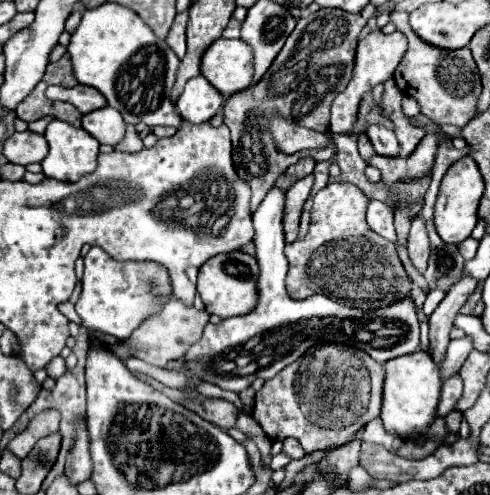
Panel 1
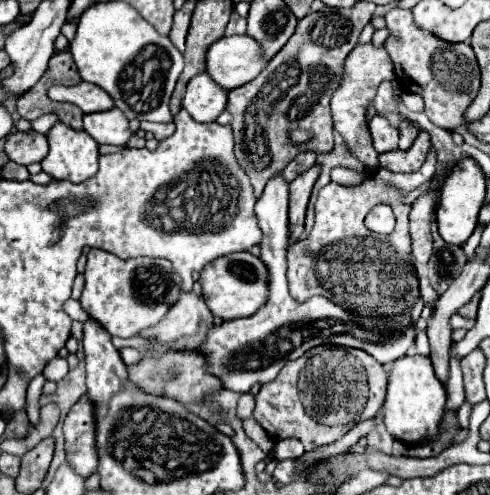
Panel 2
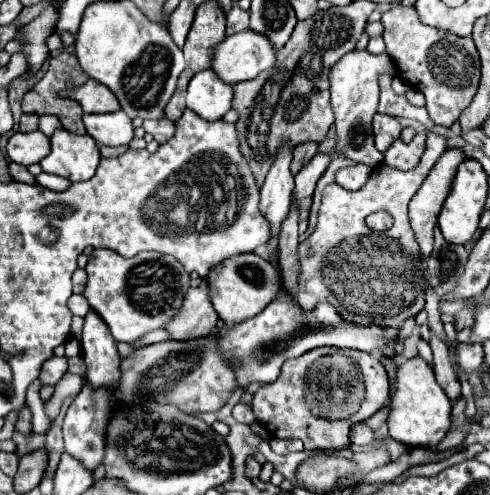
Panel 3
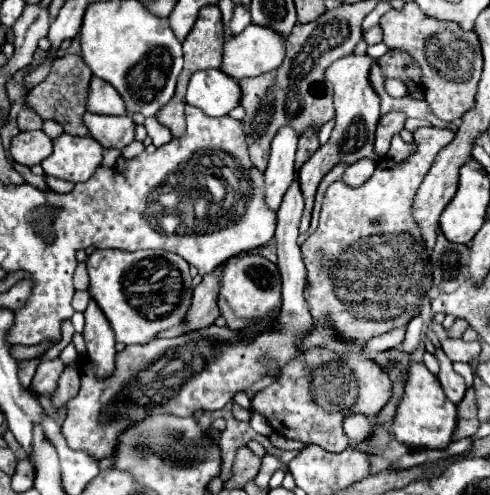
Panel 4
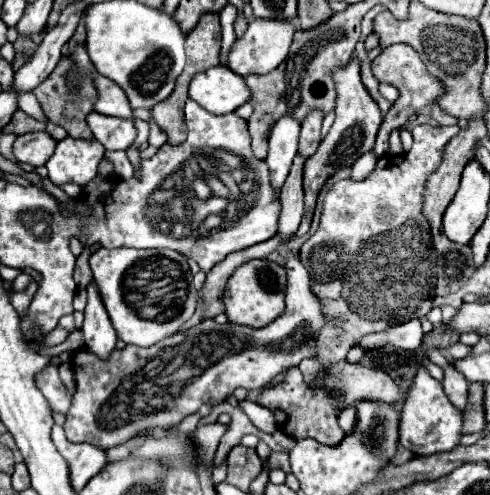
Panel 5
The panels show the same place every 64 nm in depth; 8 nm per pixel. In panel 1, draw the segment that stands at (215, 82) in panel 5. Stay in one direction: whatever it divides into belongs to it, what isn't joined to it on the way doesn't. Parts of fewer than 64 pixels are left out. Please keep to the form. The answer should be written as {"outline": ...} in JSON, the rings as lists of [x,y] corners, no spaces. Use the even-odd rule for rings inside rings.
{"outline":[[[196,76],[186,82],[186,88],[178,96],[174,106],[180,118],[192,124],[202,124],[202,122],[208,122],[214,114],[218,114],[218,110],[222,108],[222,102],[224,98],[220,96],[220,92],[216,94],[212,84],[208,84],[204,76]]]}

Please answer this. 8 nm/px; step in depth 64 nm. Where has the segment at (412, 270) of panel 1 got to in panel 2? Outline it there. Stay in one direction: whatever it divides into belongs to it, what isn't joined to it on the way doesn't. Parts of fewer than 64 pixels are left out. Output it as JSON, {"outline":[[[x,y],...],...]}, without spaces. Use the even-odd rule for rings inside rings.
{"outline":[[[417,274],[419,280],[419,288],[420,294],[422,294],[422,298],[424,298],[424,304],[428,304],[428,302],[436,302],[438,300],[438,296],[436,296],[436,292],[434,292],[434,288],[428,284],[428,279],[421,277]]]}

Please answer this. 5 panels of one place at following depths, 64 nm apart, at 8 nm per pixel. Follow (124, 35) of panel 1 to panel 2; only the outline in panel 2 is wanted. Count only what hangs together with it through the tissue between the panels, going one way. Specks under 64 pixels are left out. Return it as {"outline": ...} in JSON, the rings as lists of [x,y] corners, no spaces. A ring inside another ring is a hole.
{"outline":[[[100,2],[84,10],[78,22],[78,32],[70,42],[70,54],[78,66],[80,78],[108,92],[114,106],[122,110],[128,120],[174,120],[168,102],[184,68],[184,58],[170,38],[160,36],[136,10],[132,10],[130,4]]]}

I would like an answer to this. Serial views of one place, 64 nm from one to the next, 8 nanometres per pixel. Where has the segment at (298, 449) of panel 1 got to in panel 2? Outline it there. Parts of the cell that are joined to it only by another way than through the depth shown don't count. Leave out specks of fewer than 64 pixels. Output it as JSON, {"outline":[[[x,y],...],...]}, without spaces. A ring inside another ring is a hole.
{"outline":[[[284,438],[278,440],[274,446],[276,458],[278,460],[286,460],[286,458],[300,458],[304,454],[304,446],[300,444],[298,438]]]}

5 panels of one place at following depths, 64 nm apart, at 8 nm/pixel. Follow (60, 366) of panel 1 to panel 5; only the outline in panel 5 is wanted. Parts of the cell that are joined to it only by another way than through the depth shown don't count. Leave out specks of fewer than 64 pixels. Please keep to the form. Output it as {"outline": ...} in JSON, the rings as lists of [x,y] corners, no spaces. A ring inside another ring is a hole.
{"outline":[[[48,364],[44,370],[40,370],[34,376],[34,382],[38,386],[38,390],[44,394],[44,398],[48,400],[48,404],[52,406],[52,410],[66,414],[70,408],[70,400],[72,394],[68,394],[68,390],[64,388],[62,380],[58,378],[58,366],[56,364]]]}

